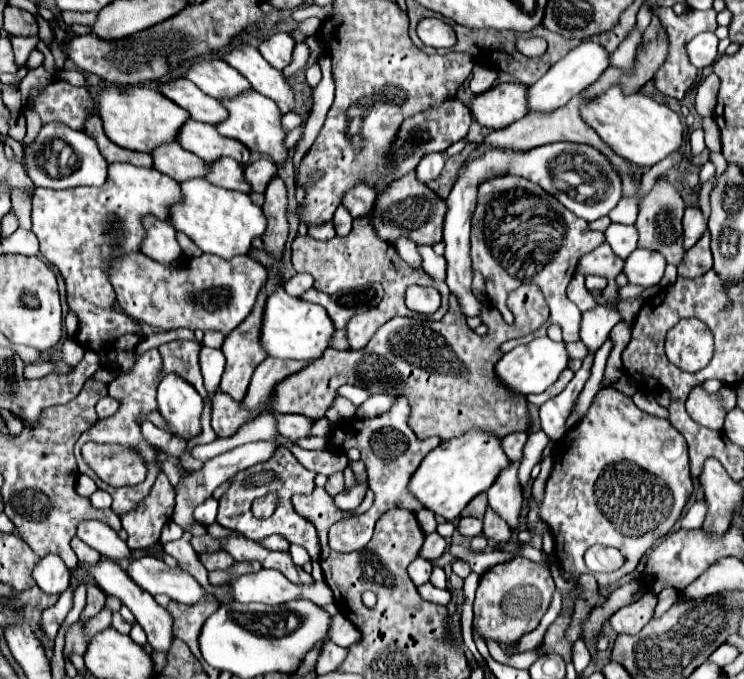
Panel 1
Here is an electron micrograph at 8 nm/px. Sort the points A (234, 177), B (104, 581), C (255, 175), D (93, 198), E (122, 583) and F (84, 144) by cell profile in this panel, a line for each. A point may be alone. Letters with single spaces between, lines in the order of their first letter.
A
B E
C
D
F

